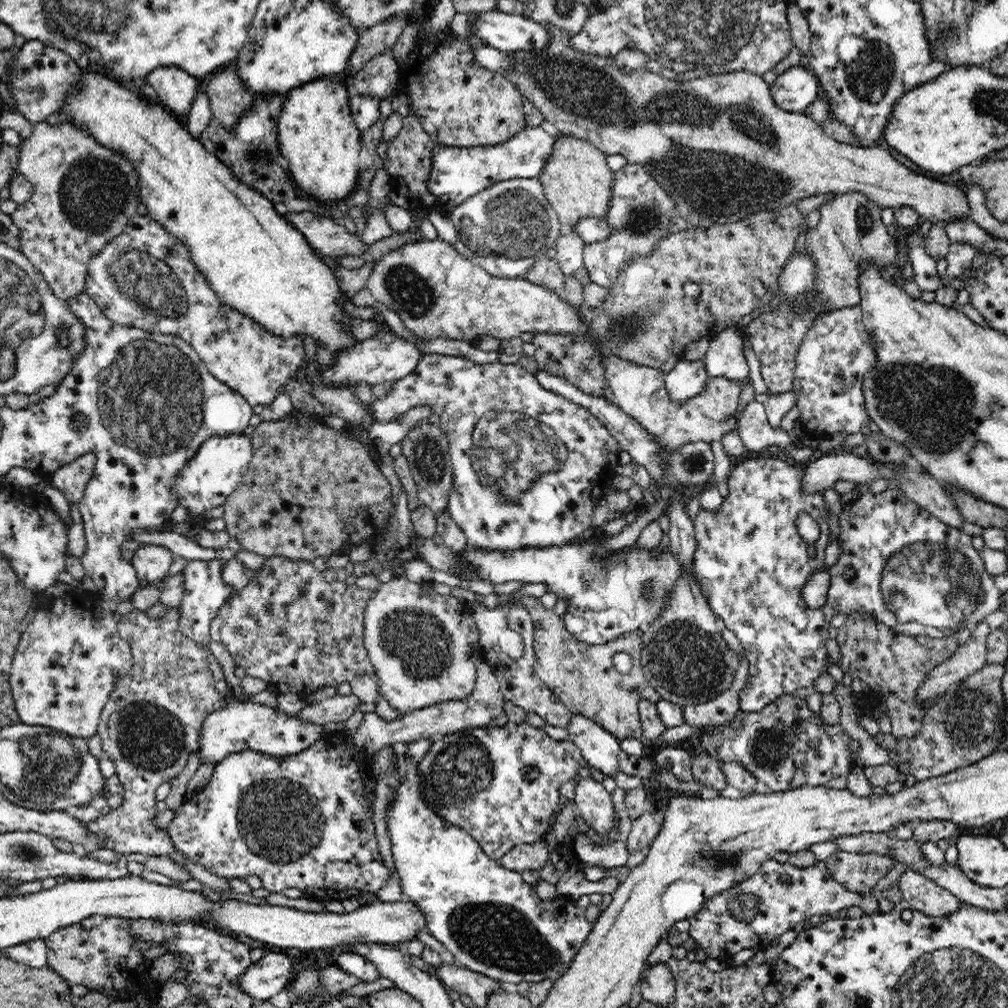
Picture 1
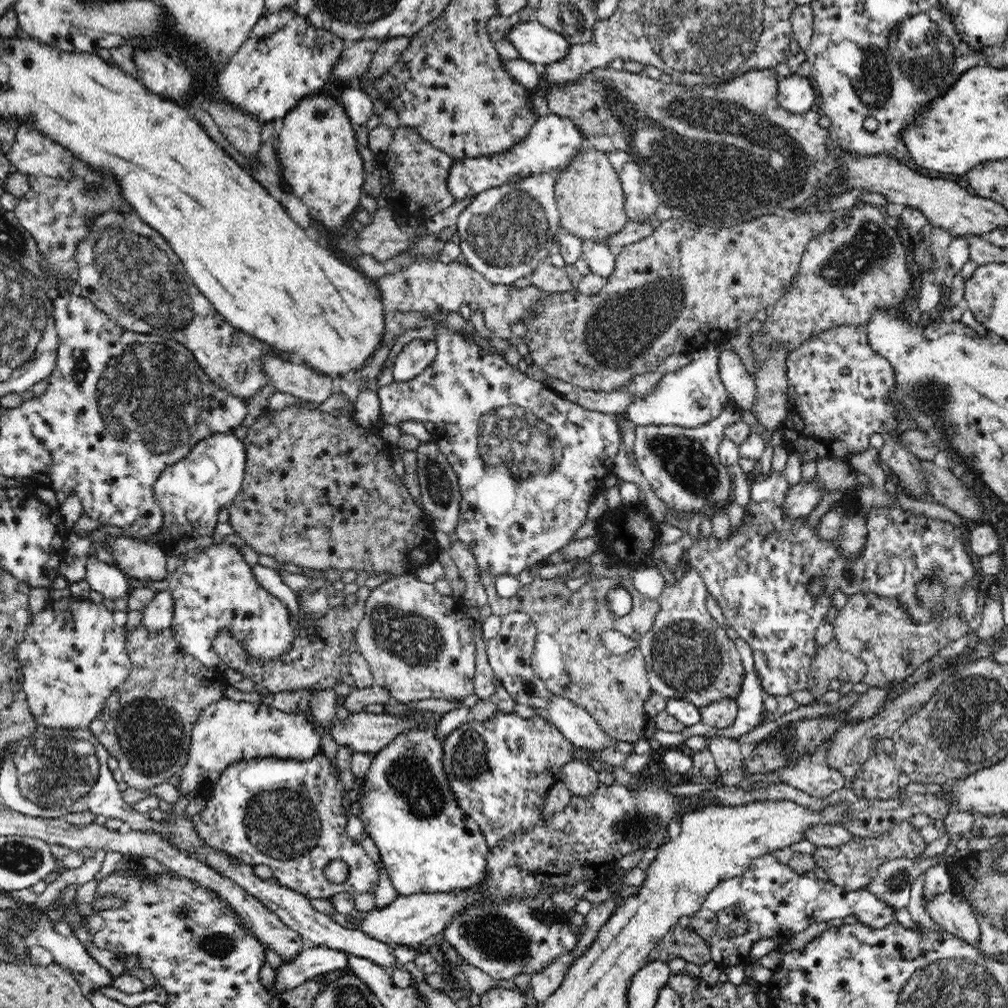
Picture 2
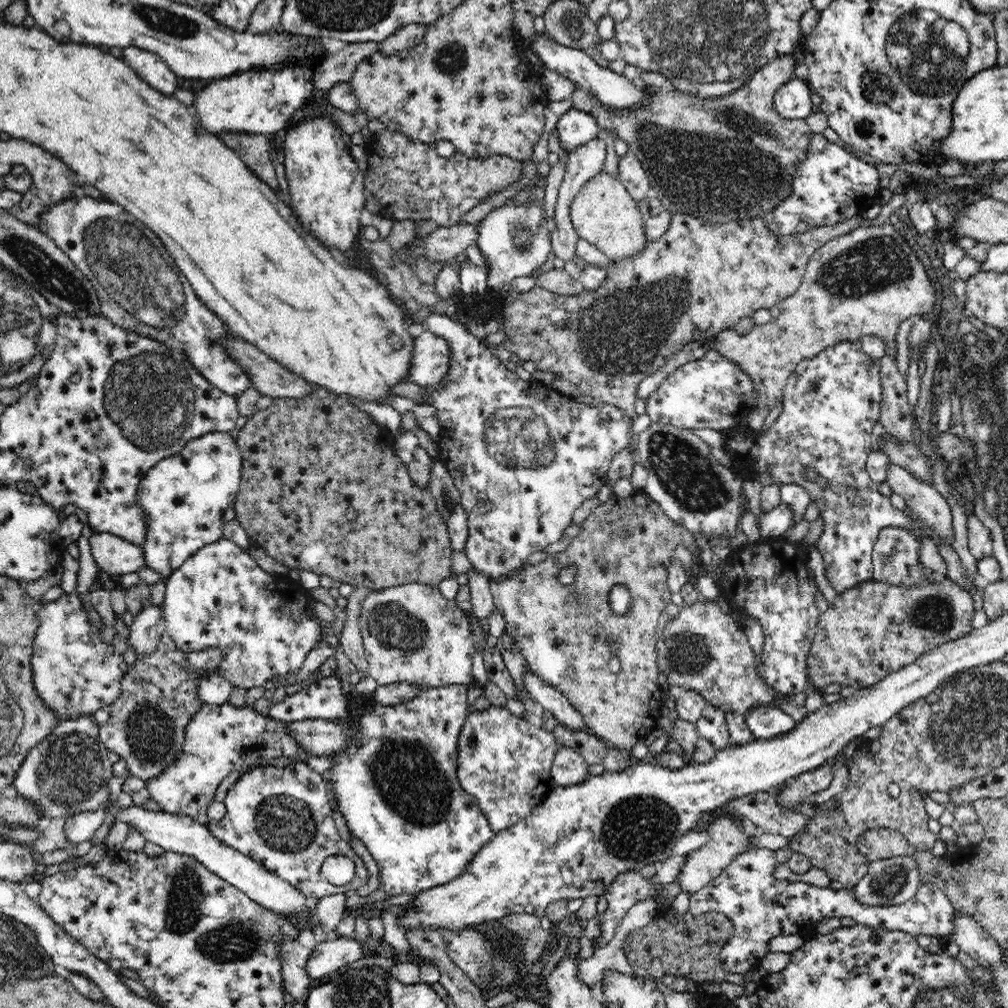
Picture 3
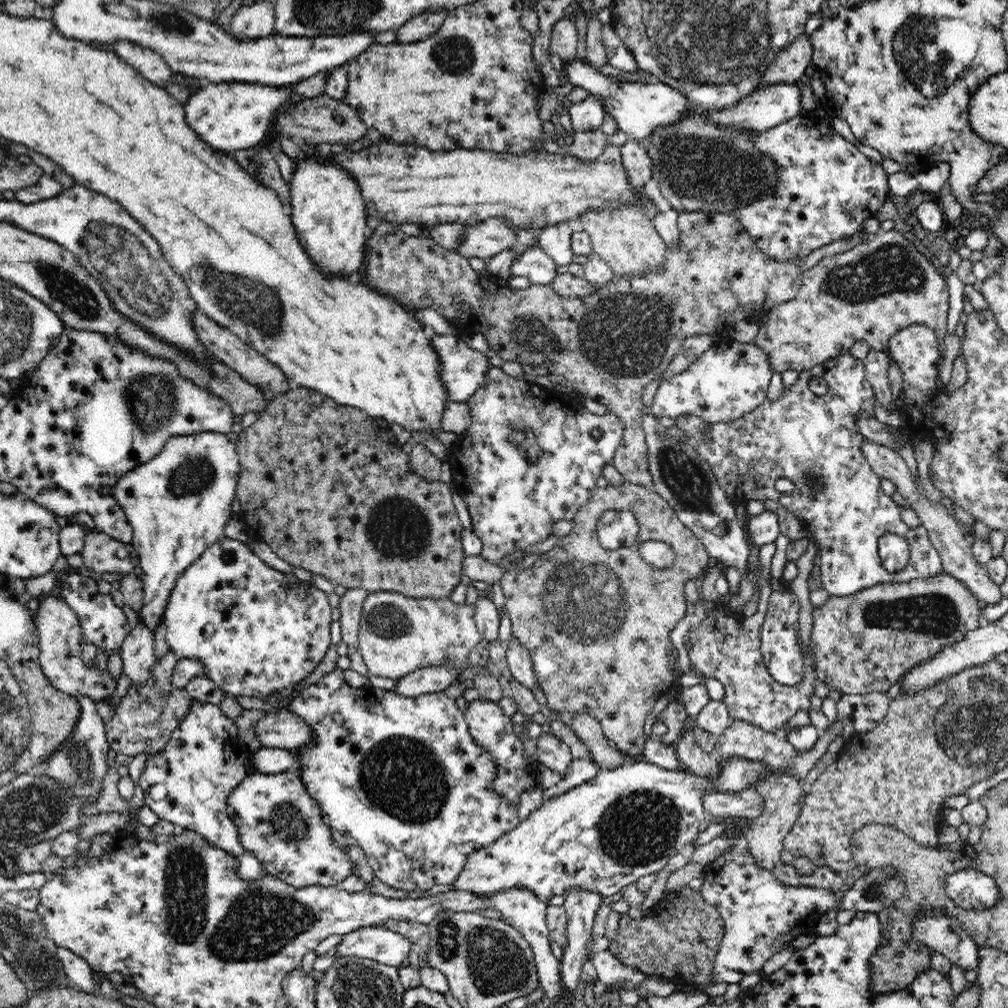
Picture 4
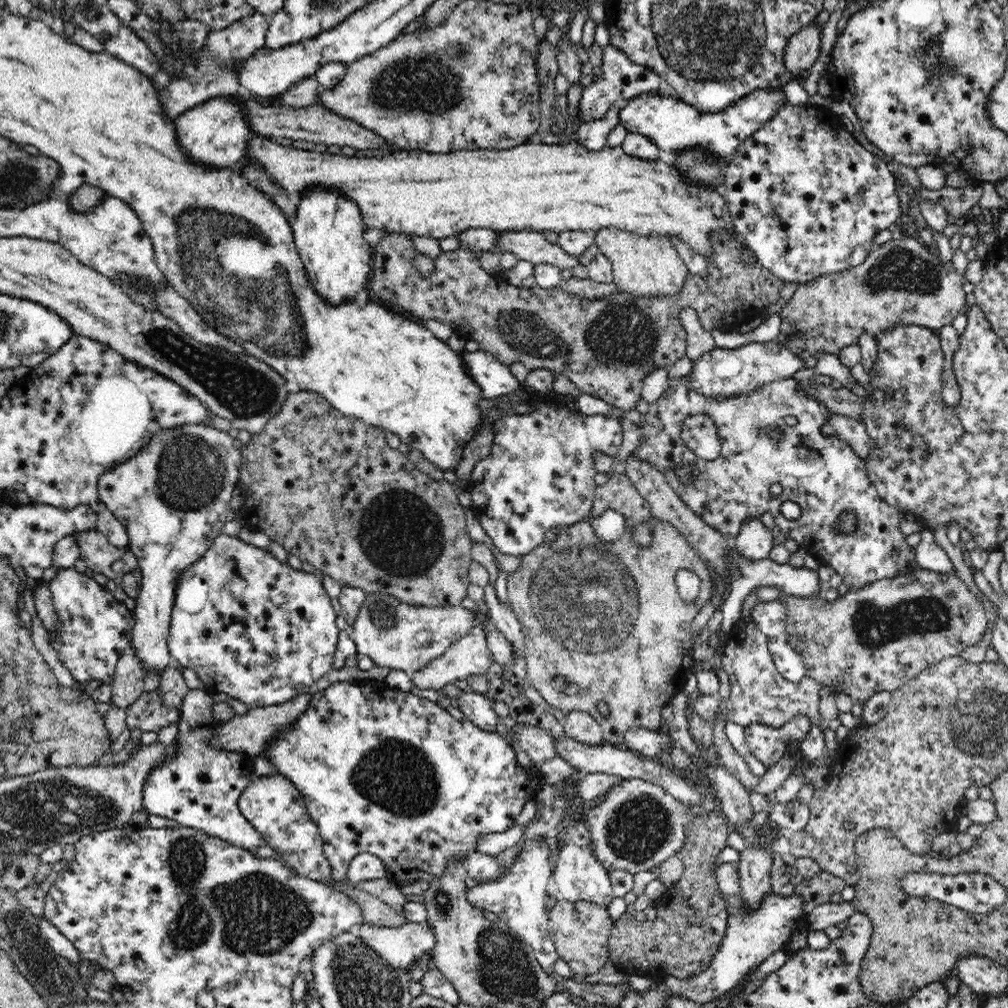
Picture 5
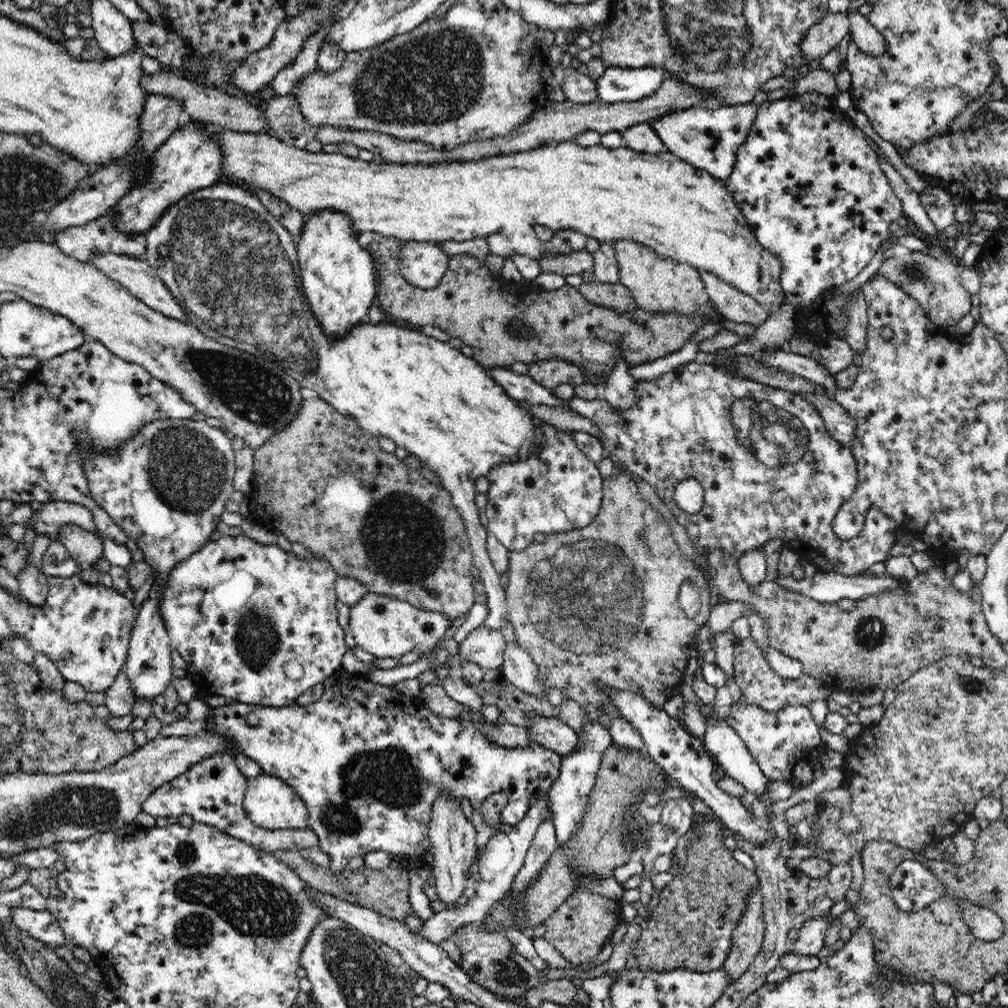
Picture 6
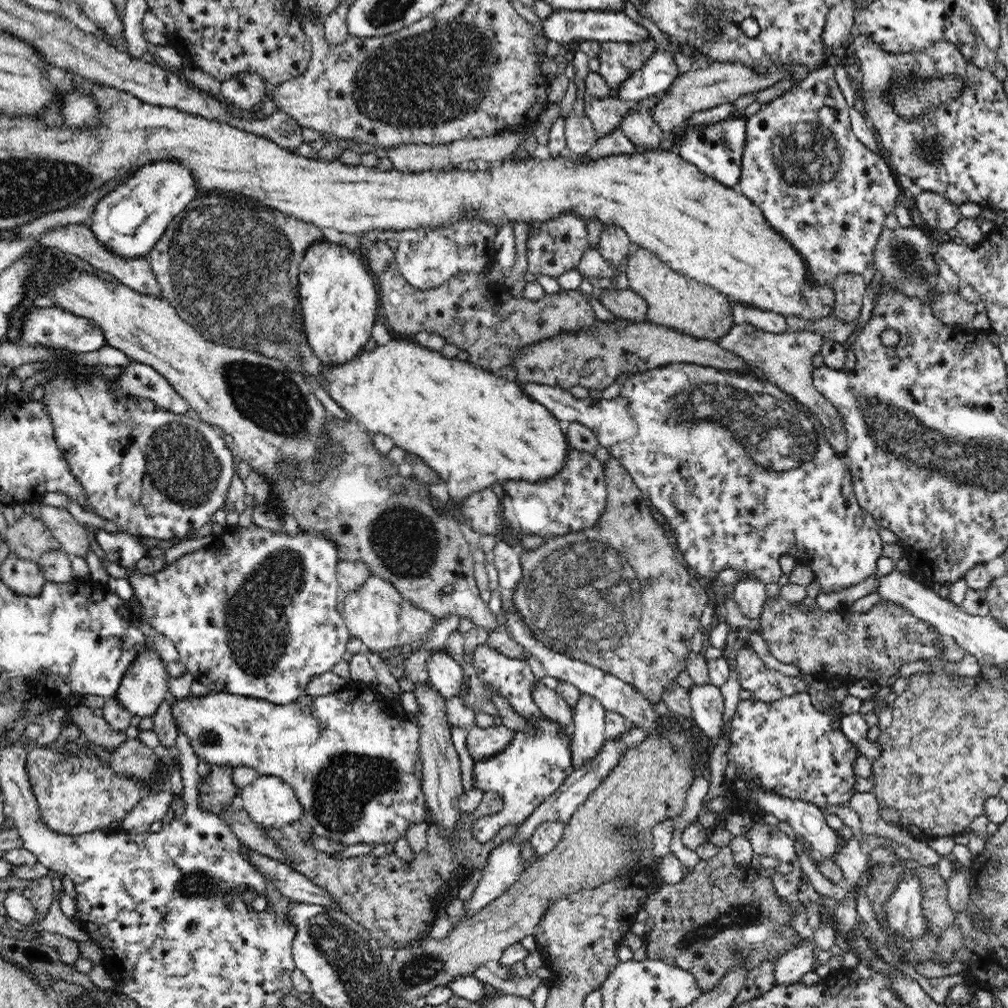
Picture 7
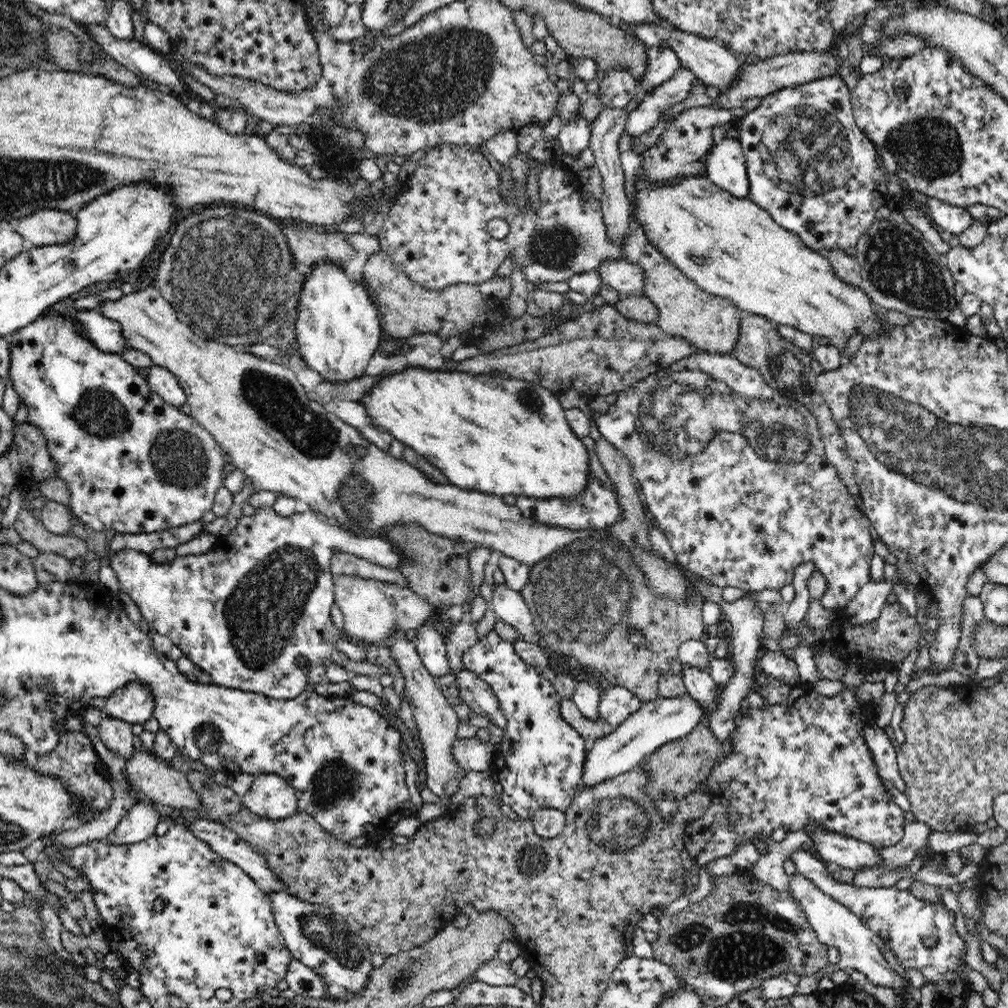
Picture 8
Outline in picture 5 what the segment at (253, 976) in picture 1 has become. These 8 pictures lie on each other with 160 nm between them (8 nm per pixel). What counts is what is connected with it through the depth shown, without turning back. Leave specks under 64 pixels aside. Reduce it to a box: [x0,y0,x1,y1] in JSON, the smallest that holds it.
[359,922,435,970]

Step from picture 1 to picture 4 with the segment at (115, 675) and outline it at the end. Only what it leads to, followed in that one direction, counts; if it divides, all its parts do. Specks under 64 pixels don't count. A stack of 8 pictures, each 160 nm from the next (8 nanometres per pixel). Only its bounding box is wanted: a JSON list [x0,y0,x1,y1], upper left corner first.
[34,596,117,702]

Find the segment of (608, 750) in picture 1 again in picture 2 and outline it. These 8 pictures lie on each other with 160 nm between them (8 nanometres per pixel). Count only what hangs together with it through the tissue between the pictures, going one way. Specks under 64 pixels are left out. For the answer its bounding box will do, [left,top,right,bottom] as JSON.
[546,694,633,756]

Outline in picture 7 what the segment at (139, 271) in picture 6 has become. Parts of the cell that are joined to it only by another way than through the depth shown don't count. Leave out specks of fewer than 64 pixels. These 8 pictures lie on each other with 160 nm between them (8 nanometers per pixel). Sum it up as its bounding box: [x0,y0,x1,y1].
[37,224,164,298]

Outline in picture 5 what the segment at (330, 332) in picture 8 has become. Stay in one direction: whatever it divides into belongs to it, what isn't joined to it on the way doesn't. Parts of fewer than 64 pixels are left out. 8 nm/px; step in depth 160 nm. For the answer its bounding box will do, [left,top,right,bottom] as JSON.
[291,189,373,306]

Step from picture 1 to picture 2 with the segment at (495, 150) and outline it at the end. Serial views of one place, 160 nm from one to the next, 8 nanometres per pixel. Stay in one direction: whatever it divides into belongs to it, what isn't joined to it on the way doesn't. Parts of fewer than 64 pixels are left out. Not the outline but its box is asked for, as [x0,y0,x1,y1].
[449,112,587,201]

